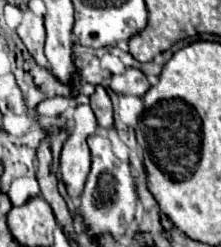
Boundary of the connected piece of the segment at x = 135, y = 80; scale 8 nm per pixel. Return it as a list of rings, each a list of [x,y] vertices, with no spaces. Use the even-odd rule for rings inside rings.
[[[128,67],[122,75],[112,75],[110,89],[114,93],[120,93],[120,95],[138,95],[138,97],[142,97],[150,89],[150,83],[146,81],[146,75],[140,69]]]

